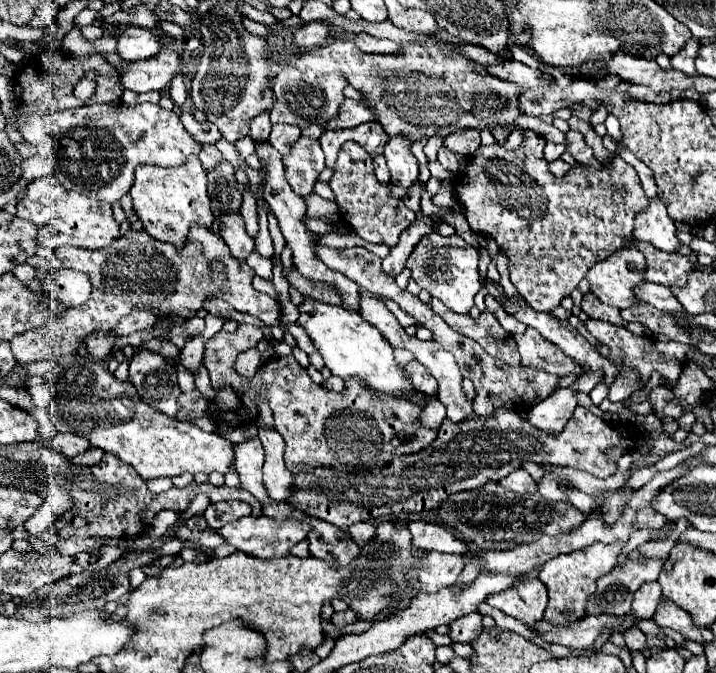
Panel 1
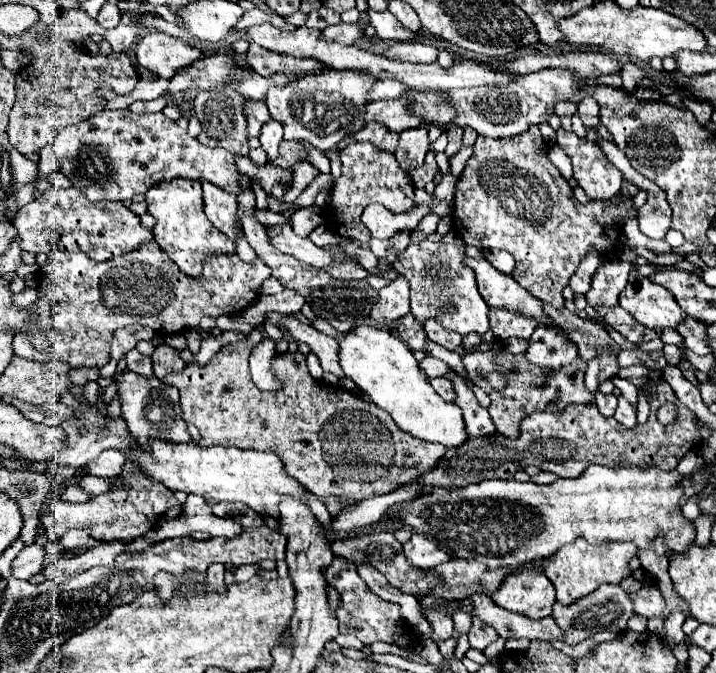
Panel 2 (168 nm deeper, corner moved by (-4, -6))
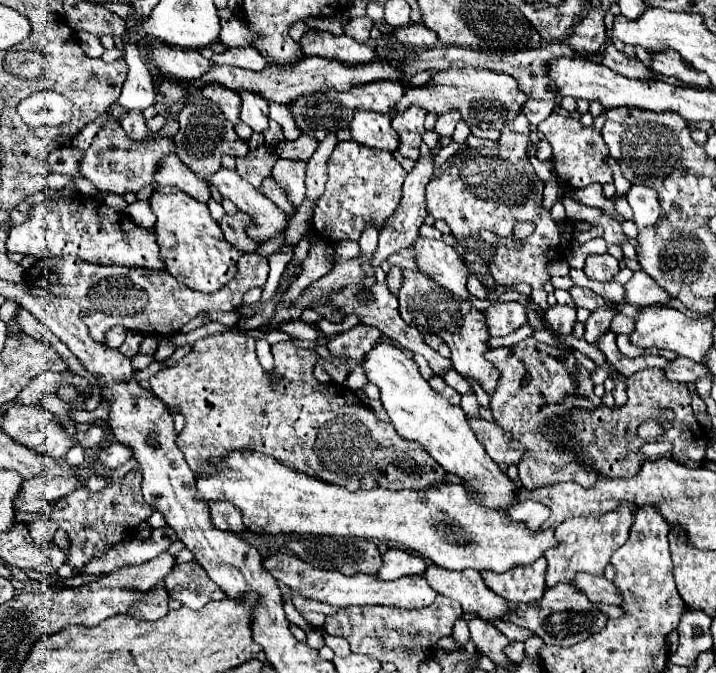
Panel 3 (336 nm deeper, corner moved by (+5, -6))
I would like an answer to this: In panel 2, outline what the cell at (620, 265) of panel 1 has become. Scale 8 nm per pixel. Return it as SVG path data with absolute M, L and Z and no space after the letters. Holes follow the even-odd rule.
M634 265L628 285L618 299L620 307L630 311L636 321L646 327L676 329L684 321L686 313L682 313L668 289L652 283L648 277L638 275L636 269L638 267Z

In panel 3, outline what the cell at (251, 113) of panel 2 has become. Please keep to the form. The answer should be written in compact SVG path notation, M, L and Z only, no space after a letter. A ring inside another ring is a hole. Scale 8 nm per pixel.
M205 85L201 91L203 91L203 95L207 99L211 99L213 103L217 103L221 107L223 115L233 125L241 123L241 119L239 119L239 113L241 113L241 97L237 93L233 93L231 89L225 89L221 85Z

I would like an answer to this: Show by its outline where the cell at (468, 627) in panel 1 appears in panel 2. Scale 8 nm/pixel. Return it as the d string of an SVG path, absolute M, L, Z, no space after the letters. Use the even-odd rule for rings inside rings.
M474 617L474 623L472 623L472 629L470 629L468 637L470 637L470 647L472 649L484 651L490 643L494 643L498 639L498 633L494 633L494 629L490 625L486 625L484 621Z

